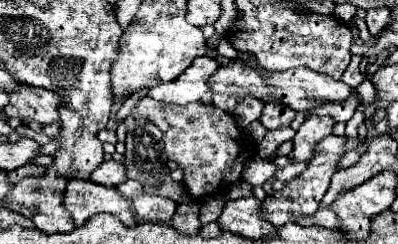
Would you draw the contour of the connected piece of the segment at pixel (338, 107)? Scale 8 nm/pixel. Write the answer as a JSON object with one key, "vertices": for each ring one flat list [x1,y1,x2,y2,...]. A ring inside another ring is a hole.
{"vertices":[[343,99,343,103,327,103,327,107,315,107,313,115,327,115,337,123,347,123,357,109,357,99]]}

